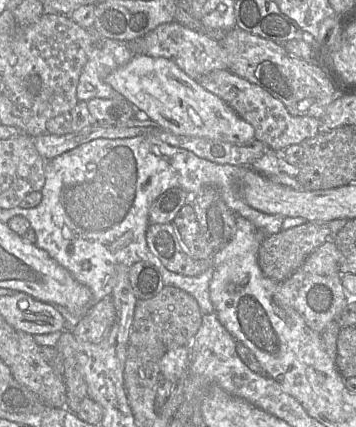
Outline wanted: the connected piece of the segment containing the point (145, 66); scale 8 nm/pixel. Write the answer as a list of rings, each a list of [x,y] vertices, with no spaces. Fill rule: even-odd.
[[[134,55],[126,65],[108,74],[105,82],[127,99],[138,113],[175,135],[201,137],[238,146],[255,139],[255,130],[250,123],[169,59]]]

